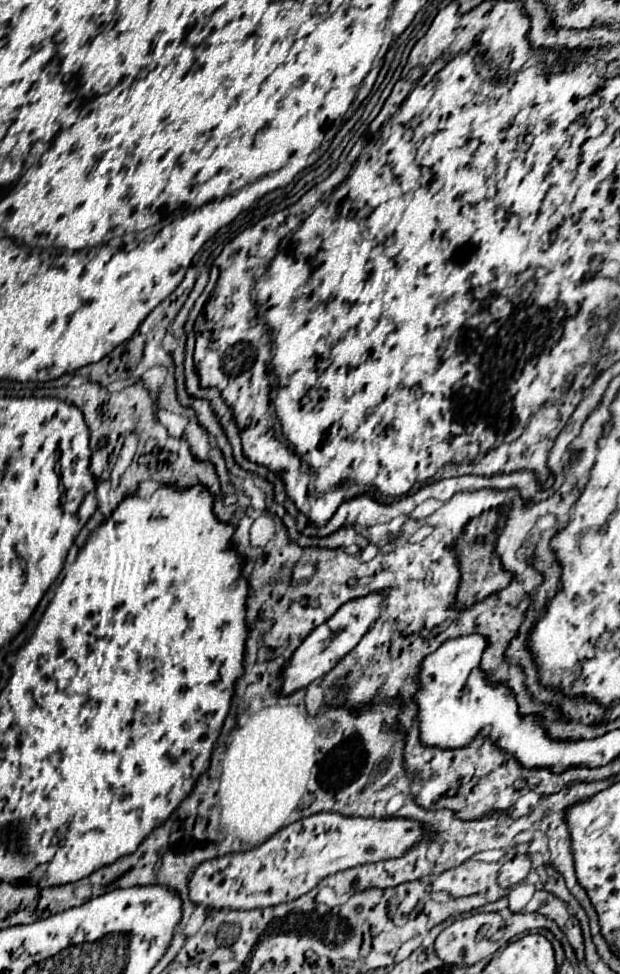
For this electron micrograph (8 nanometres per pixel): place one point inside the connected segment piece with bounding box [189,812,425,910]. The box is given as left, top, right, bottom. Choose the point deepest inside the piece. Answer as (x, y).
(289, 864)

